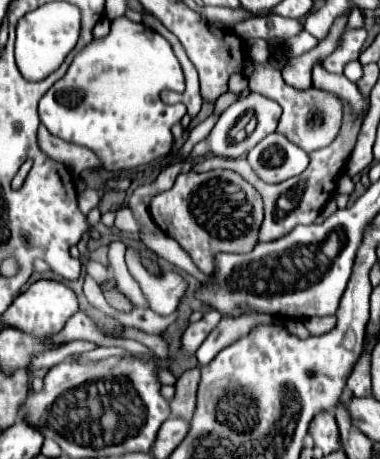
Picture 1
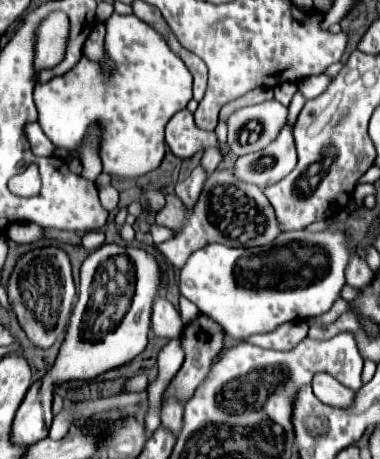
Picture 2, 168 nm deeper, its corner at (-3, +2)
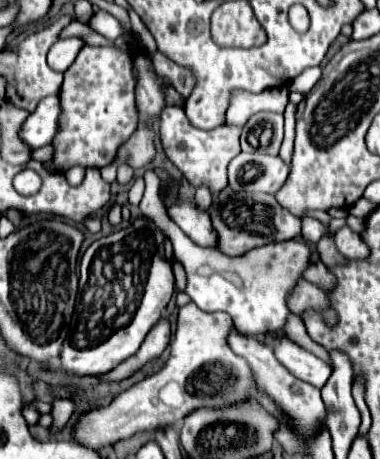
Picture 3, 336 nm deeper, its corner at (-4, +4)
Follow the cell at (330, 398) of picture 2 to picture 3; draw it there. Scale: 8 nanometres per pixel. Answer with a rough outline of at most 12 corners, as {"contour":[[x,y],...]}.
{"contour":[[267,331],[263,341],[295,377],[321,389],[329,365],[299,347],[285,331]]}

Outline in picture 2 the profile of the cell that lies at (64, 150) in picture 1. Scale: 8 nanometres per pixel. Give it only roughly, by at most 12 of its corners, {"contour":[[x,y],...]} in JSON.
{"contour":[[38,123],[26,125],[30,147],[36,155],[52,155],[54,143]]}

